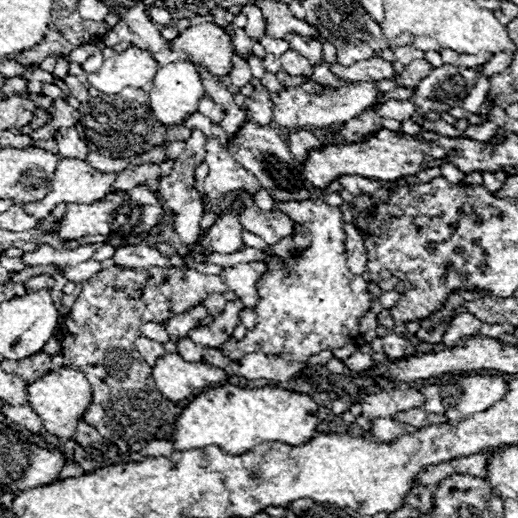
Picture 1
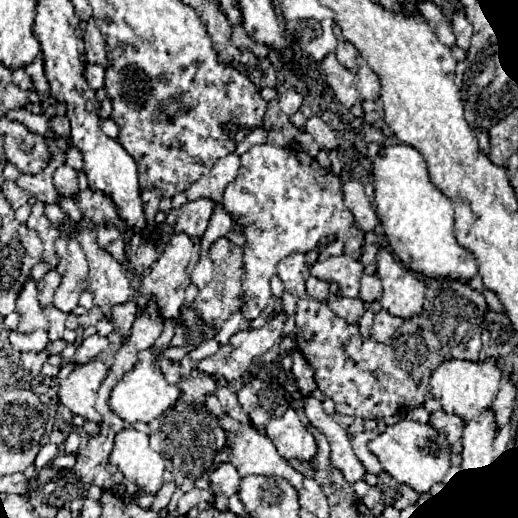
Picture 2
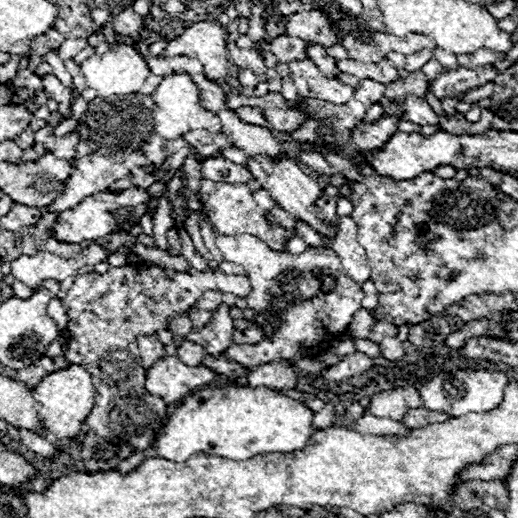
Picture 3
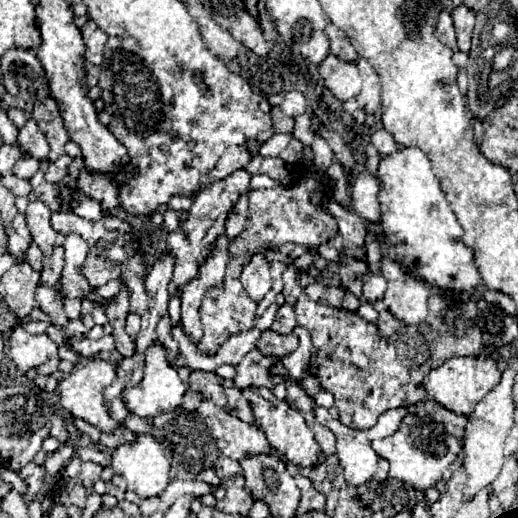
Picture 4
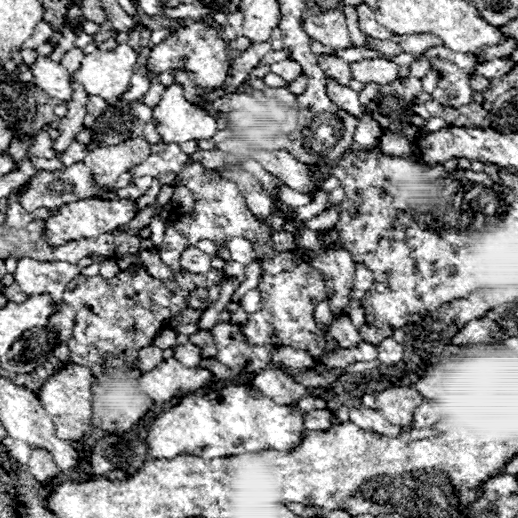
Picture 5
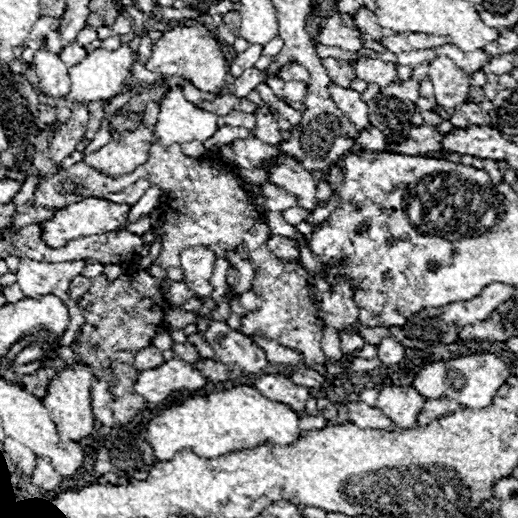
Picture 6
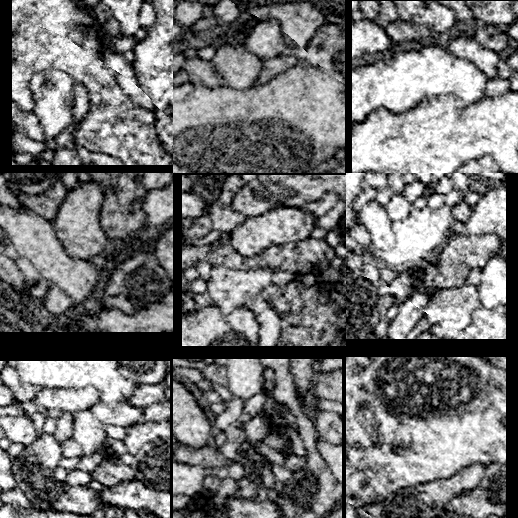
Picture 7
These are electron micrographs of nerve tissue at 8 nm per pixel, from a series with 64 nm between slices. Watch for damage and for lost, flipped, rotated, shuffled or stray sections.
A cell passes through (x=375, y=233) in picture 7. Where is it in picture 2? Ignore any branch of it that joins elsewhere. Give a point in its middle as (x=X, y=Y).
(x=190, y=499)

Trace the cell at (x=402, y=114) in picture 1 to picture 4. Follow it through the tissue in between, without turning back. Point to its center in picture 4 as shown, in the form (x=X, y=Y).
(x=56, y=170)

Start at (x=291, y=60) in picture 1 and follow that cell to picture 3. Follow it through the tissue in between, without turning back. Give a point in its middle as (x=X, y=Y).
(x=309, y=81)

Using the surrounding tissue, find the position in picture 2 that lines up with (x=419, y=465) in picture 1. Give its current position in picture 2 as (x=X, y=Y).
(x=389, y=33)

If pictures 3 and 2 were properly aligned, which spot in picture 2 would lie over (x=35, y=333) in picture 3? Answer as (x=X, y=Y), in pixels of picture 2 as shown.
(x=413, y=438)

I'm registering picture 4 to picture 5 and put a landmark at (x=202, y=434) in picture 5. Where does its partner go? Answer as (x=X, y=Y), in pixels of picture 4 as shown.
(x=443, y=245)

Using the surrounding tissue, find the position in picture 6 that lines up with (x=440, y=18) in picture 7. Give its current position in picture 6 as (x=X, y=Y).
(x=252, y=358)

